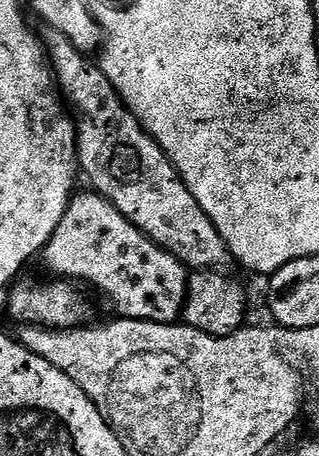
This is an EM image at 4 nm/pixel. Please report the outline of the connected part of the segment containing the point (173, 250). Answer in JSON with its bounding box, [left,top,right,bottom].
[43,27,231,269]

